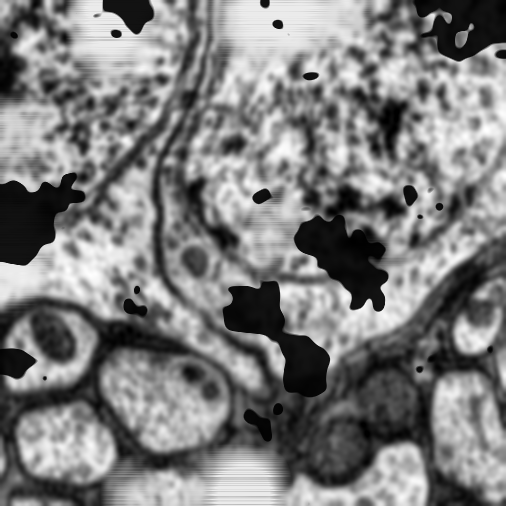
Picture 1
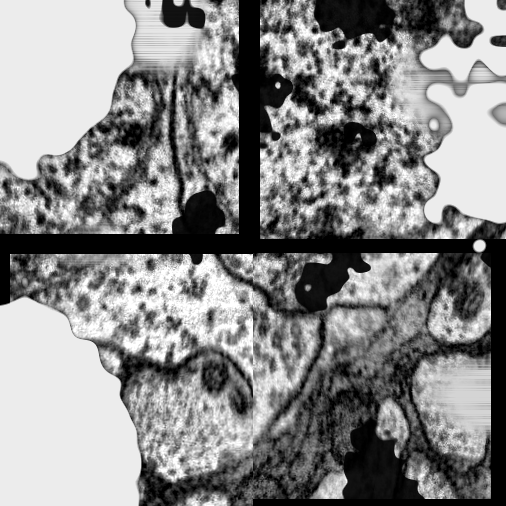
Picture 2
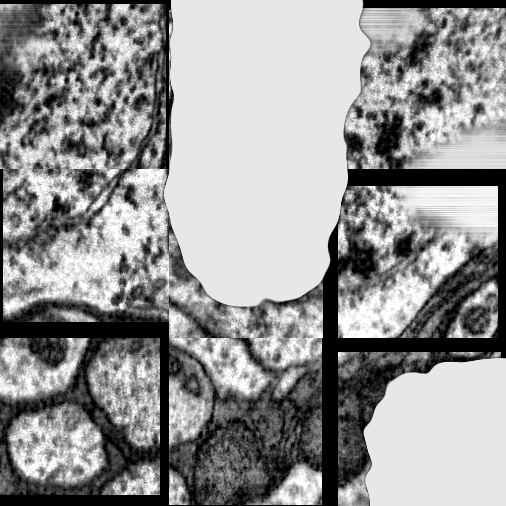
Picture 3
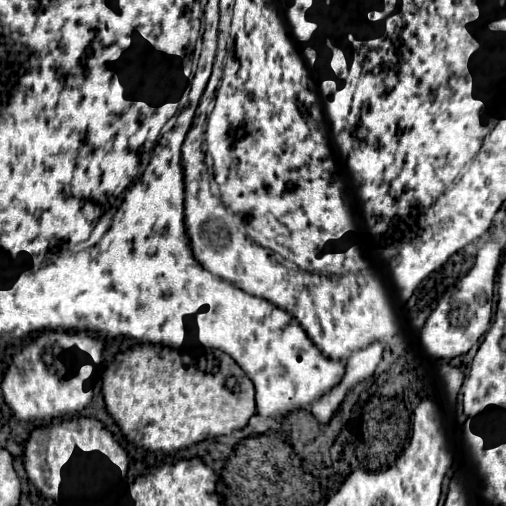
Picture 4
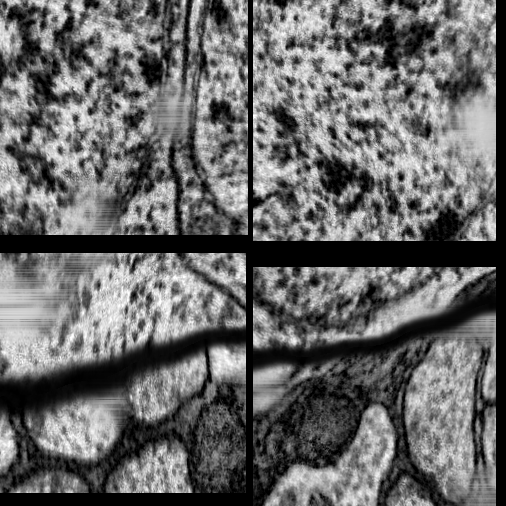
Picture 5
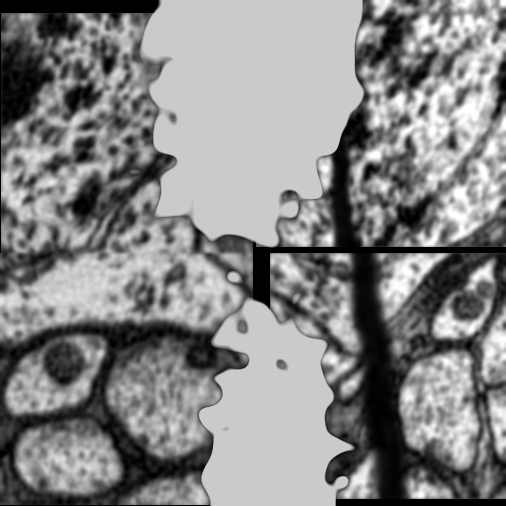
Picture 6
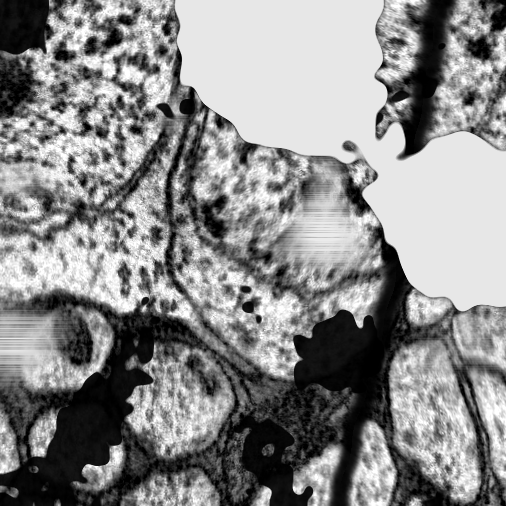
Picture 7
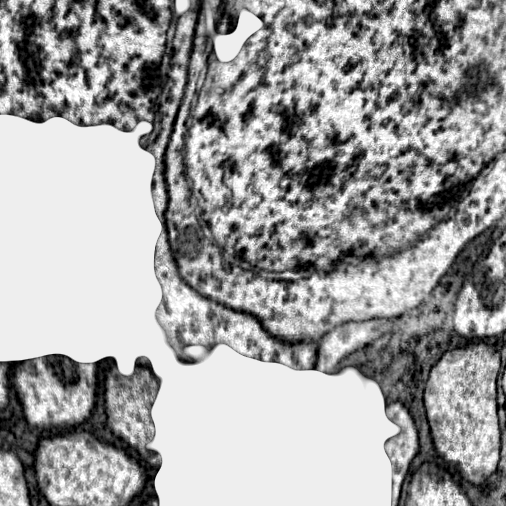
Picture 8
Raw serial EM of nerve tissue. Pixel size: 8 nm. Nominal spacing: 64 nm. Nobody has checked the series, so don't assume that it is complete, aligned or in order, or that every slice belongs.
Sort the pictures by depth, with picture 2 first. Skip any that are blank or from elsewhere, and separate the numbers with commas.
2, 8, 5, 4, 6, 3, 1, 7

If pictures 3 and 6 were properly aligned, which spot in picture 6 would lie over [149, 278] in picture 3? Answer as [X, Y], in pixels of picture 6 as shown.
[162, 271]

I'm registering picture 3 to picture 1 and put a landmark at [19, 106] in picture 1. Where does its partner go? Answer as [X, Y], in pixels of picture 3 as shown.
[23, 120]

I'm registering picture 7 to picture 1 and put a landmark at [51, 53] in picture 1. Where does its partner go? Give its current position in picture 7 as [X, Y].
[59, 68]

